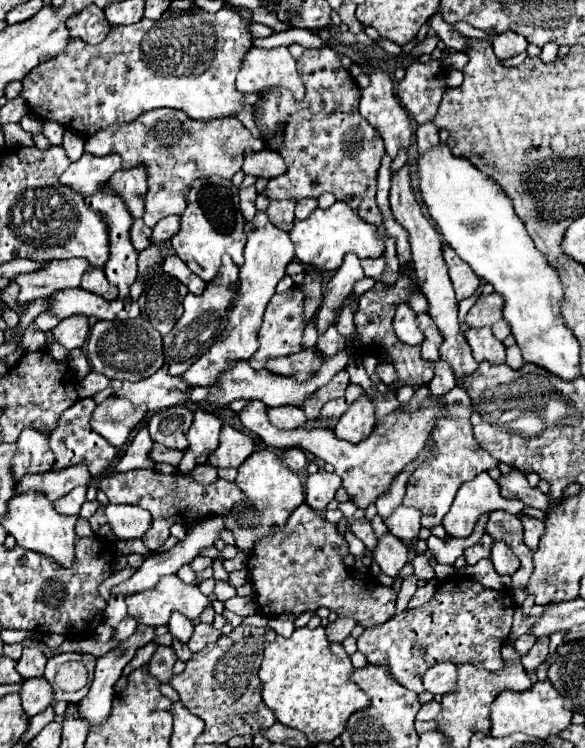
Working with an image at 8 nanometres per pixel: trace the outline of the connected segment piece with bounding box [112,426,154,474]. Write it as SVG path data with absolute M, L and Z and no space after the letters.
M142 426L136 434L136 438L132 440L132 444L128 446L128 450L124 452L124 456L120 458L120 462L112 468L112 472L128 472L128 470L138 470L138 468L154 468L154 462L148 458L152 446L152 438L150 438L149 430L146 426Z

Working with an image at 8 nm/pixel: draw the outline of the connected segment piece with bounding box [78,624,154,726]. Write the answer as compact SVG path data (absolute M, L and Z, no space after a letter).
M138 624L138 630L128 640L124 640L118 648L110 650L106 656L96 660L96 670L94 670L94 678L90 684L90 692L78 704L78 712L88 724L96 726L96 724L106 722L112 710L112 696L114 696L112 686L120 678L122 668L134 658L136 650L148 644L152 638L154 638L154 628Z

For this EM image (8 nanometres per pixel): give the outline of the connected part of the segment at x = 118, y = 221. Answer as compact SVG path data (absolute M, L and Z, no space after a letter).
M104 190L96 192L94 196L88 196L86 198L86 206L96 210L96 212L102 212L106 214L106 220L110 224L110 258L108 258L108 264L104 266L104 272L106 272L106 278L108 282L112 282L116 288L118 288L118 300L122 302L130 302L130 286L132 282L136 280L136 260L138 260L138 252L132 248L132 242L130 242L130 226L132 226L132 216L126 214L126 206L124 202L120 200L120 196L116 194L108 194Z

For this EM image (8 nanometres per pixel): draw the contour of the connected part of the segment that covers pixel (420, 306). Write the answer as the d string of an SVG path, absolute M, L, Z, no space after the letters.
M416 292L416 294L408 300L408 304L412 306L412 310L414 310L416 314L422 314L422 312L428 310L428 300L422 296L422 292Z

